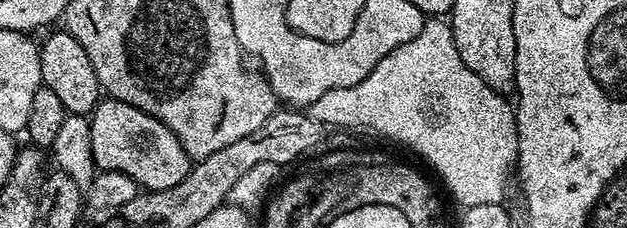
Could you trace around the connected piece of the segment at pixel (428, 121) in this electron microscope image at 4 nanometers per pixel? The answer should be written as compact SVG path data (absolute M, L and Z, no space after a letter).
M431 16L424 21L421 32L417 37L409 40L409 44L389 52L389 56L385 56L385 60L381 60L381 64L377 64L377 68L373 68L373 72L369 72L369 76L365 76L365 80L361 80L361 84L353 84L349 88L337 88L325 92L318 100L311 103L309 113L311 117L323 123L324 127L327 128L346 128L351 132L372 130L373 133L384 134L385 137L392 138L393 141L400 142L403 146L412 146L439 173L440 180L447 185L448 192L460 202L460 207L466 208L477 204L493 204L494 202L502 203L504 201L503 193L507 190L507 177L510 174L512 177L513 167L516 165L519 156L519 137L515 127L515 111L512 103L509 104L507 101L508 99L504 95L499 94L493 88L489 88L489 84L485 84L485 80L481 80L481 76L477 76L477 72L473 72L465 64L465 60L461 60L450 25L442 17Z

